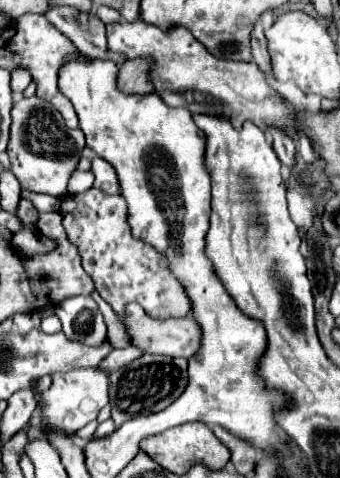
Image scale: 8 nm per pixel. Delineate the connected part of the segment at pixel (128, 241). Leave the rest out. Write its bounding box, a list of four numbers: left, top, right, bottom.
[20,187,192,319]

